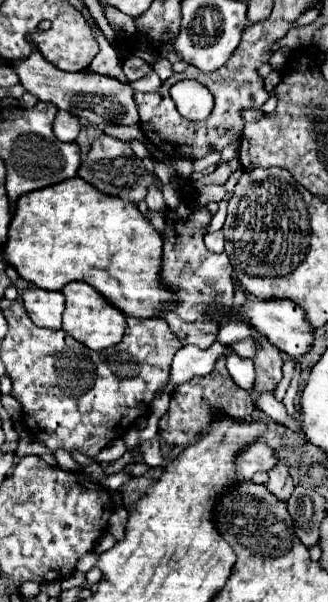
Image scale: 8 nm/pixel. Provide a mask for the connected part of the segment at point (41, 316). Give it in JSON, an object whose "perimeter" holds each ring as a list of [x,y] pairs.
{"perimeter":[[[25,288],[23,290],[23,306],[29,314],[29,318],[41,326],[49,328],[53,332],[61,330],[61,314],[63,314],[63,294],[61,292],[49,292],[43,288]]]}

